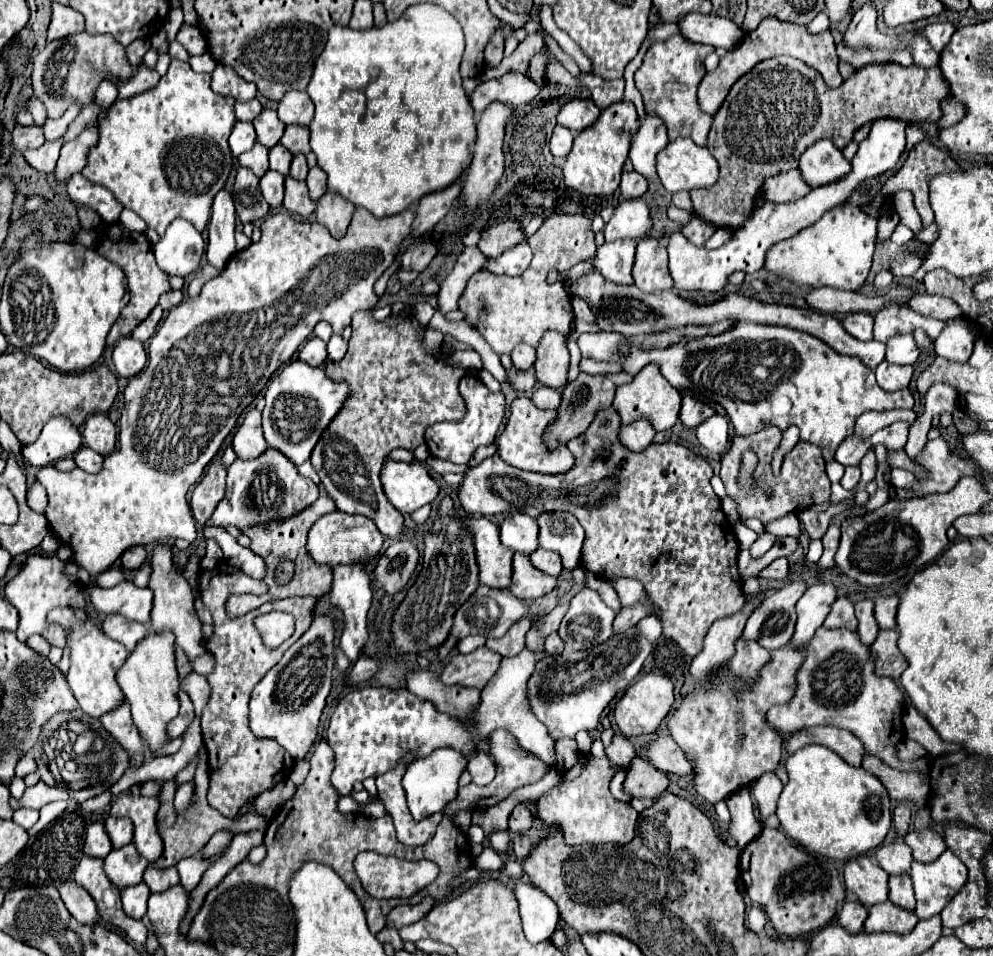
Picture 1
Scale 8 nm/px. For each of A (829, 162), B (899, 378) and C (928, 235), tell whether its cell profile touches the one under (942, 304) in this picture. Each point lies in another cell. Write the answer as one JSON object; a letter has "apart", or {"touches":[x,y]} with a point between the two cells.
{"A":"apart","B":"apart","C":"apart"}

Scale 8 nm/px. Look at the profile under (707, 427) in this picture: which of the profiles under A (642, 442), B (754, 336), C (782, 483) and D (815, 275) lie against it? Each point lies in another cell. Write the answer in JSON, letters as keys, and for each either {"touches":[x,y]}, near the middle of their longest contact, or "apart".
{"A":"apart","B":{"touches":[728,422]},"C":{"touches":[728,446]},"D":"apart"}

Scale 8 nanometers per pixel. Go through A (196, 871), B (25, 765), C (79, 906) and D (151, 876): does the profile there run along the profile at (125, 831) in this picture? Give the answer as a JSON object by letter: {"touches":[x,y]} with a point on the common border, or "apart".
{"A":"apart","B":"apart","C":"apart","D":"apart"}

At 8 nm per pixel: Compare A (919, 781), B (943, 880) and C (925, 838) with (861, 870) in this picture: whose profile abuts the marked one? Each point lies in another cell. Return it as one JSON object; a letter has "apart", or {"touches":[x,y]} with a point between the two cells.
{"A":"apart","B":"apart","C":"apart"}

